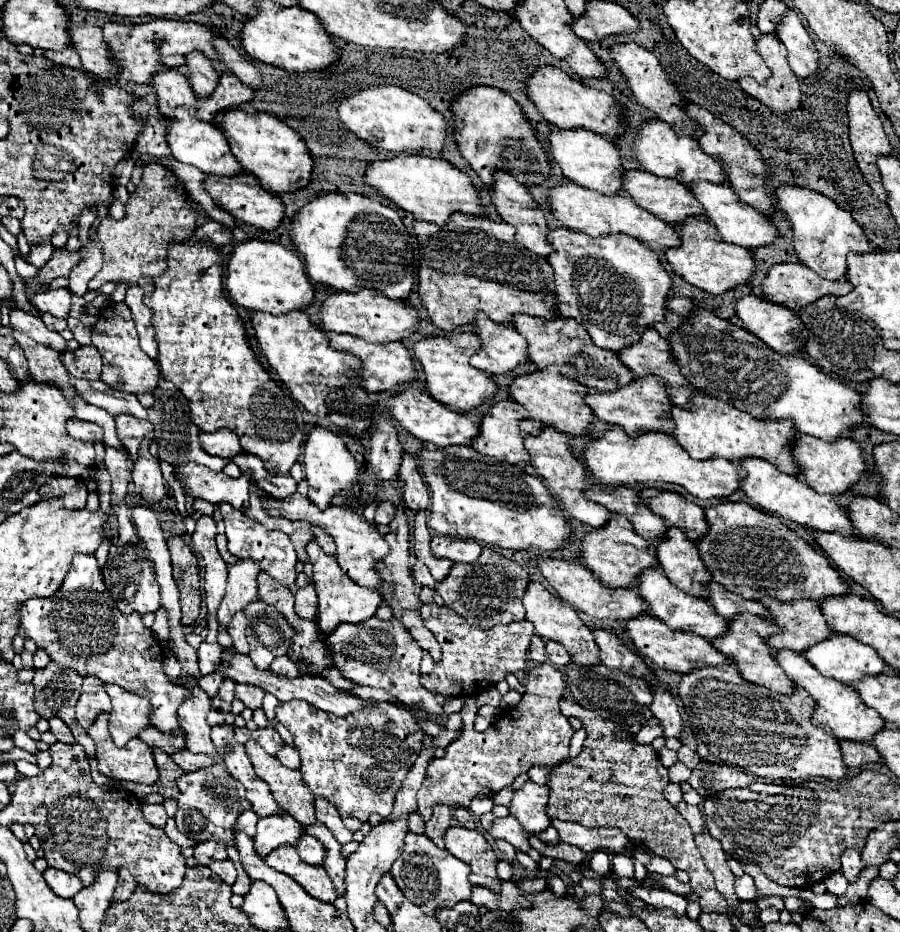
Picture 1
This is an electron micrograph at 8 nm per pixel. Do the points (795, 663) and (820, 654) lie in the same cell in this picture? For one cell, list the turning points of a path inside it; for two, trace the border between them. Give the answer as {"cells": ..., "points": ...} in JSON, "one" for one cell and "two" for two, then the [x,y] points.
{"cells":"two","points":[[803,653],[806,660],[824,676],[835,678],[837,681],[842,682],[842,684],[851,685]]}

